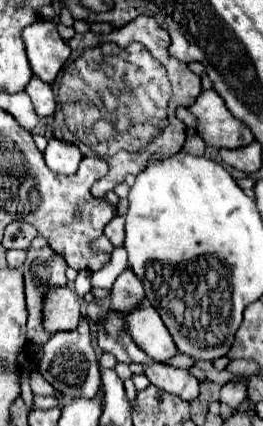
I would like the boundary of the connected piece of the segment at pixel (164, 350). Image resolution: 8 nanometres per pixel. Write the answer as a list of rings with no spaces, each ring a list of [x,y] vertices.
[[[147,305],[135,309],[125,317],[125,329],[139,349],[143,349],[151,359],[163,363],[177,353],[177,347],[165,329],[155,307]]]

